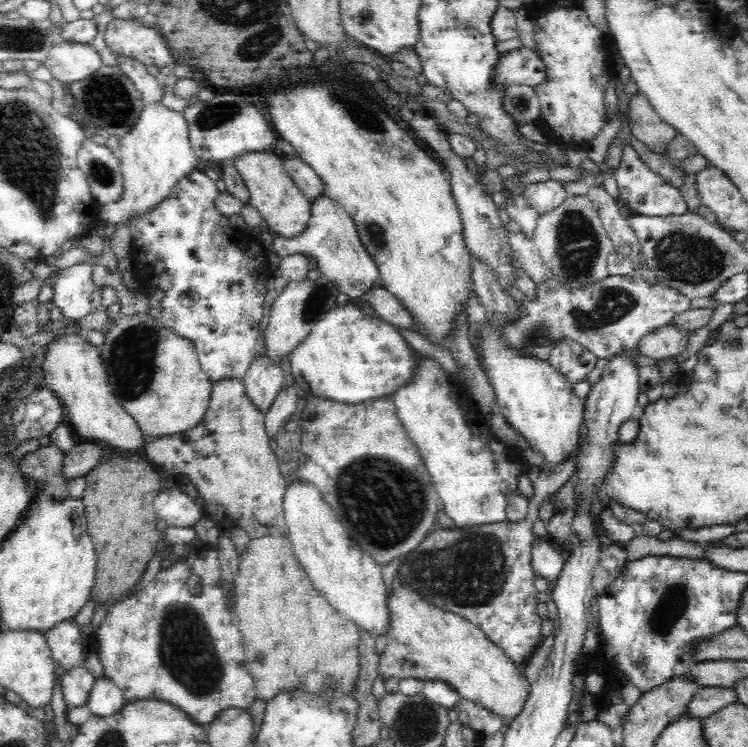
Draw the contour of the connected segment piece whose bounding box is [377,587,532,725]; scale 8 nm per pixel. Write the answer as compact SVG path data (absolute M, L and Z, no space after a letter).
M407 588L392 589L388 594L392 609L392 631L387 637L387 647L378 656L377 672L382 676L416 677L427 681L444 681L448 683L460 698L483 708L500 719L504 725L510 725L524 710L528 696L532 692L532 682L526 674L525 664L516 664L500 645L492 642L482 629L472 624L463 616L446 613L428 602L420 600Z

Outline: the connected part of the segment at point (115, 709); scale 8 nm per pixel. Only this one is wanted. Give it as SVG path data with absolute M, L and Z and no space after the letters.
M102 677L94 682L86 705L94 716L108 718L118 714L125 704L122 691L110 679Z

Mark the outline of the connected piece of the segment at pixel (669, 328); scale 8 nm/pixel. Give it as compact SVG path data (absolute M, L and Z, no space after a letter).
M671 322L661 327L653 328L639 343L641 354L656 360L676 358L686 352L690 344L690 333L674 326Z

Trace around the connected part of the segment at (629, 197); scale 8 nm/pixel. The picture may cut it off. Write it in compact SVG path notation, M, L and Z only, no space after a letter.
M627 143L623 147L620 166L613 172L618 185L619 198L628 206L630 212L636 215L650 217L680 216L688 212L686 201L679 189L666 184L647 164L637 155Z

